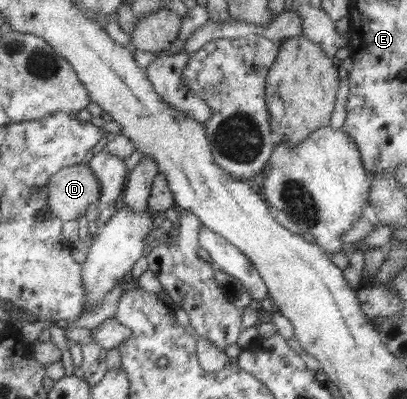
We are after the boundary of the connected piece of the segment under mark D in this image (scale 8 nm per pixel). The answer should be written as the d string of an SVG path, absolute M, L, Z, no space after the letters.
M88 165L63 169L48 183L49 205L65 221L79 219L101 197L102 185Z

